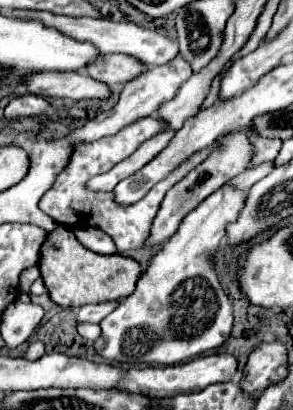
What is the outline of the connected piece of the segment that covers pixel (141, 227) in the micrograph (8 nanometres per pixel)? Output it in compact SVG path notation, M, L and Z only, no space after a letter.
M146 116L146 118L140 118L138 122L132 122L130 126L124 126L118 134L114 136L108 136L108 138L100 138L100 140L94 140L94 142L78 142L78 146L74 146L74 152L70 154L70 162L64 166L62 174L58 174L54 186L42 196L40 200L40 210L46 212L54 222L58 224L64 224L64 226L92 226L92 228L100 228L104 230L116 244L118 252L126 252L126 250L132 250L132 248L140 248L144 246L146 238L150 236L150 226L152 226L152 220L160 208L160 202L166 194L168 188L172 188L178 180L182 180L196 164L200 164L214 146L194 154L188 162L184 162L178 170L174 170L166 180L162 180L160 184L156 184L140 202L136 202L134 206L118 206L114 202L114 194L112 192L102 192L102 194L94 194L94 192L88 192L86 190L86 182L92 178L92 176L98 176L102 172L108 172L112 166L116 166L118 162L122 162L124 158L128 158L144 140L152 138L154 134L158 134L162 130L162 122L156 120L154 116Z

